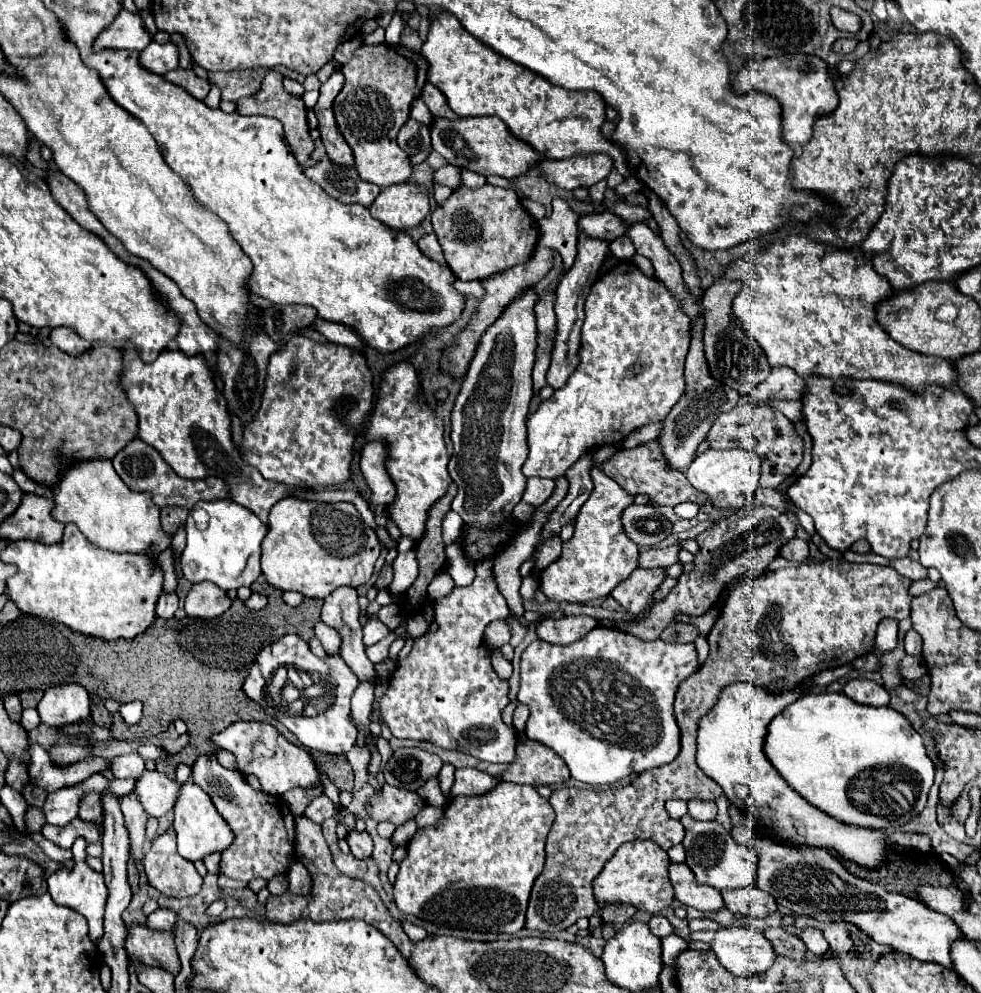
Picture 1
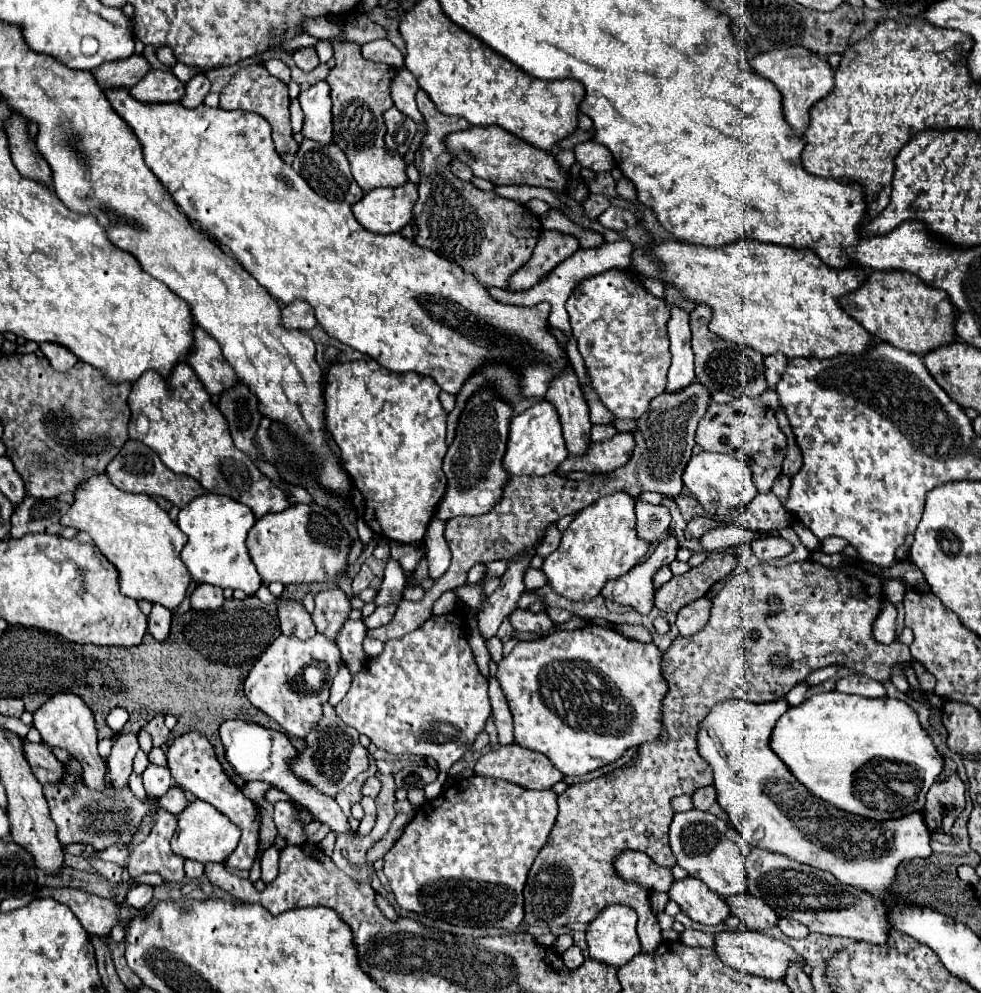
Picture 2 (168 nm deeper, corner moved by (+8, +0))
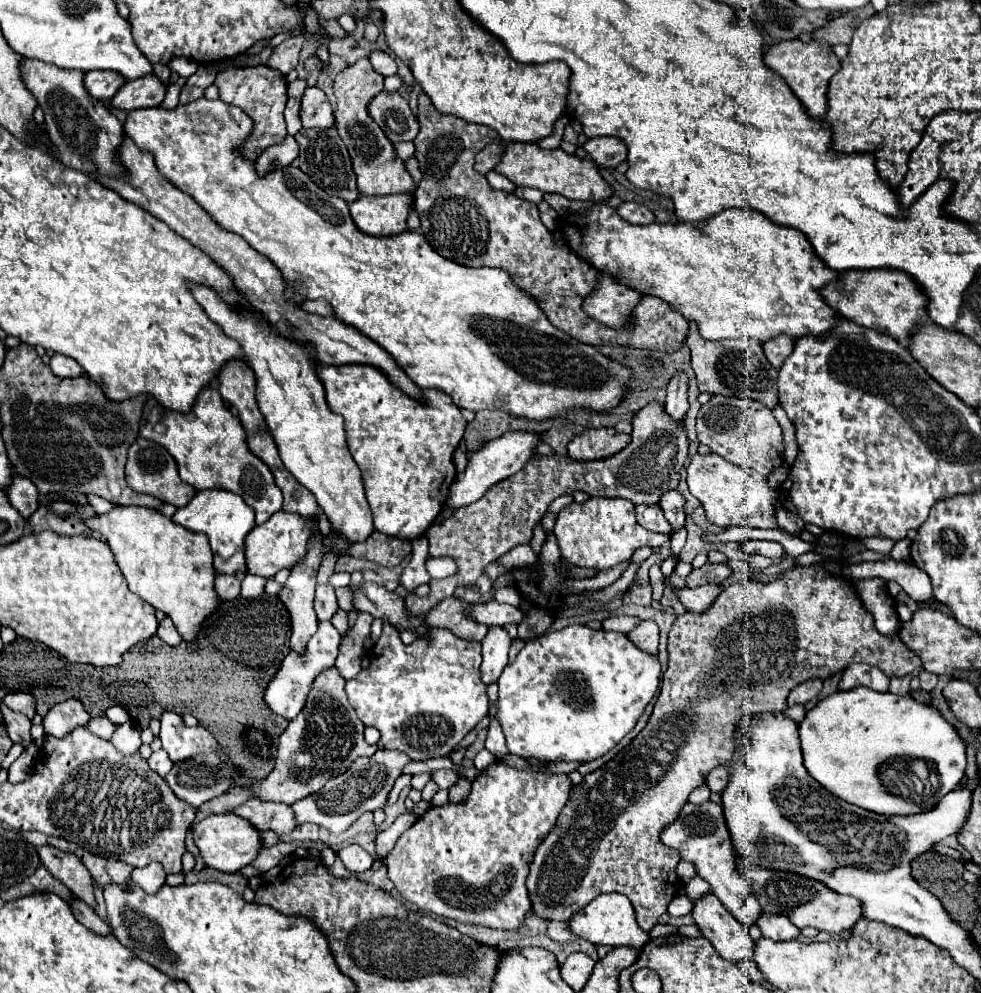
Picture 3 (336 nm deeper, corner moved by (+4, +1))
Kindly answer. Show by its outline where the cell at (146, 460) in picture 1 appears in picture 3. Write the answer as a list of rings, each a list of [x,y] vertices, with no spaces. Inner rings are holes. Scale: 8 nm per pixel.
[[[137,438],[129,452],[127,452],[127,464],[125,464],[125,480],[127,480],[127,486],[131,486],[131,490],[135,492],[145,492],[145,494],[151,494],[151,496],[157,496],[161,498],[163,502],[169,502],[177,508],[189,504],[189,500],[195,496],[195,488],[191,484],[185,484],[181,478],[179,478],[179,472],[177,472],[177,464],[173,460],[173,456],[161,448],[159,444],[151,442],[151,440],[145,440],[145,438]]]

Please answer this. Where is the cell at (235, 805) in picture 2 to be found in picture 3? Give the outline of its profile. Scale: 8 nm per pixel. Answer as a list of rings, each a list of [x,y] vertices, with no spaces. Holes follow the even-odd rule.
[[[163,712],[159,740],[171,762],[185,762],[199,754],[219,754],[221,750],[209,730],[205,730],[203,726],[189,728],[183,724],[181,716],[173,712]]]

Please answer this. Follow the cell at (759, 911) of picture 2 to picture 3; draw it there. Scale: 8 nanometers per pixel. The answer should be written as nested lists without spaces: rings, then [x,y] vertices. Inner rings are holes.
[[[763,912],[757,918],[757,926],[759,926],[761,934],[771,940],[793,940],[799,936],[799,928],[795,924],[791,924],[791,920],[787,920],[787,916],[781,916],[781,914]]]

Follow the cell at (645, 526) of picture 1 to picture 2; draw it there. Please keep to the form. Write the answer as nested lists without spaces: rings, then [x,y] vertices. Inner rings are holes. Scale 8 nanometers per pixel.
[[[637,501],[635,505],[637,513],[637,533],[645,541],[659,541],[669,525],[671,525],[671,515],[665,505],[651,505],[647,501]]]

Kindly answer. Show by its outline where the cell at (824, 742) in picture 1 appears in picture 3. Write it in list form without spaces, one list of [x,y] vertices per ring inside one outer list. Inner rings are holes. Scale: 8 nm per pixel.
[[[853,688],[853,690],[847,690],[847,692],[835,692],[835,694],[827,696],[827,698],[819,700],[815,704],[815,708],[811,708],[805,714],[803,722],[799,724],[799,740],[801,740],[803,764],[805,764],[807,772],[819,784],[823,784],[837,798],[841,798],[841,800],[845,800],[849,804],[855,804],[859,808],[865,808],[869,812],[877,812],[877,814],[901,814],[901,816],[907,816],[907,814],[919,814],[923,810],[927,810],[927,808],[933,808],[943,794],[947,794],[947,792],[957,788],[957,784],[959,784],[959,780],[963,778],[963,772],[965,772],[965,744],[957,736],[955,728],[951,724],[947,724],[935,708],[919,704],[917,700],[907,698],[907,696],[895,696],[891,692],[883,694],[883,692],[875,692],[875,690],[869,690],[869,688]]]

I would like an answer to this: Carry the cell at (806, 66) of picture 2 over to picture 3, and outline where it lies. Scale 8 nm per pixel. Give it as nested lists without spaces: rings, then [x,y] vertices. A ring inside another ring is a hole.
[[[817,40],[777,42],[763,54],[763,62],[787,82],[811,118],[823,118],[827,112],[827,84],[829,78],[839,70],[839,60],[829,44]]]

